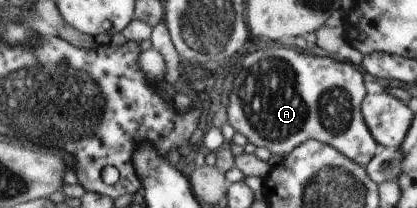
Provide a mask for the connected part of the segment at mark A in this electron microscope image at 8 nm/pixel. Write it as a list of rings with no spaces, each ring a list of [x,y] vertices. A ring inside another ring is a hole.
[[[268,44],[266,48],[250,53],[242,62],[243,70],[234,81],[226,106],[231,126],[245,135],[256,146],[265,146],[272,156],[287,158],[297,147],[311,139],[319,139],[336,146],[349,158],[366,167],[379,153],[379,144],[364,115],[363,103],[367,98],[365,74],[356,65],[339,62],[329,56],[299,52],[280,44]]]

